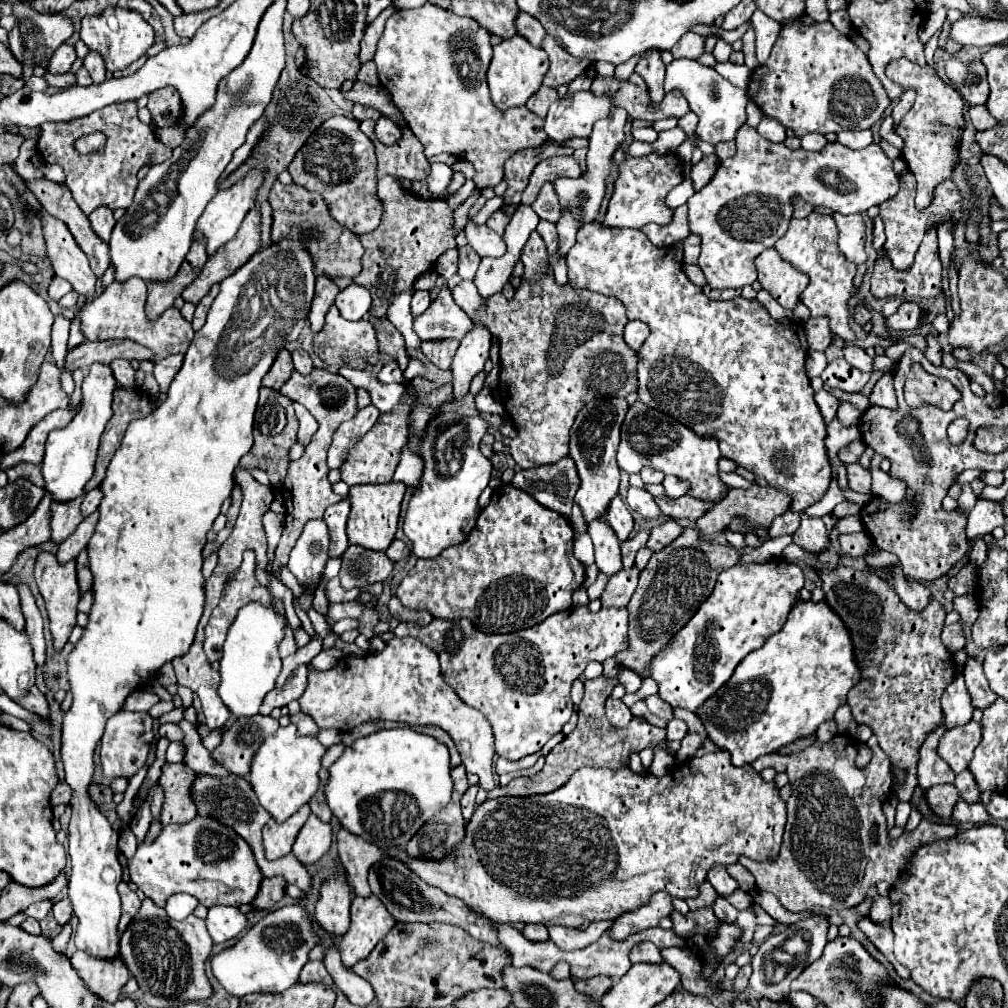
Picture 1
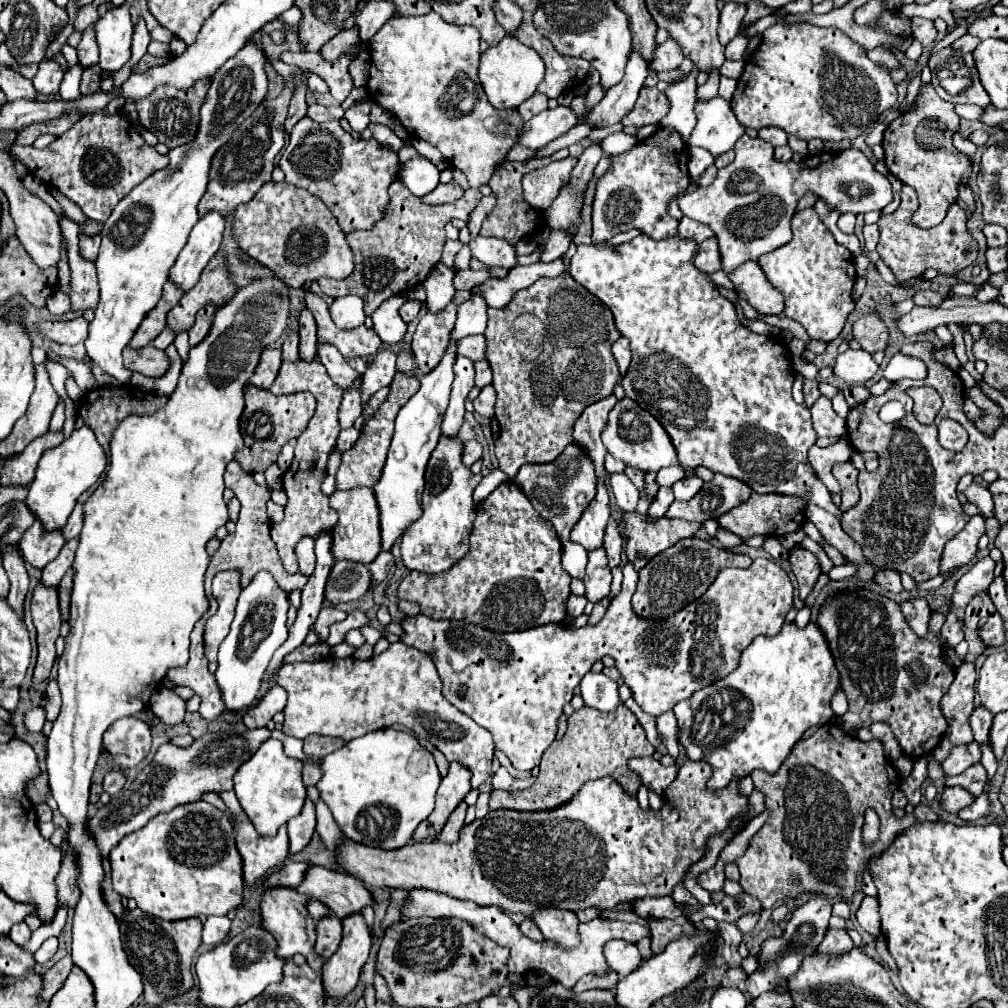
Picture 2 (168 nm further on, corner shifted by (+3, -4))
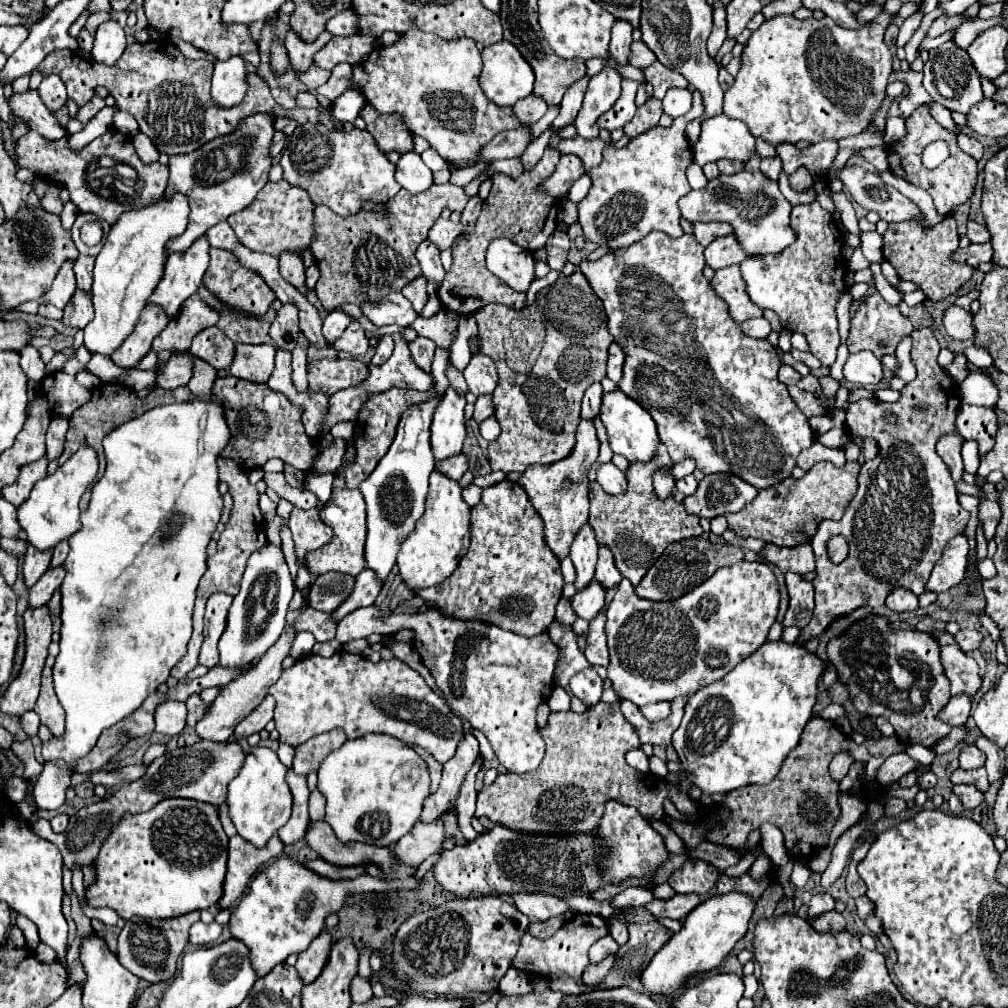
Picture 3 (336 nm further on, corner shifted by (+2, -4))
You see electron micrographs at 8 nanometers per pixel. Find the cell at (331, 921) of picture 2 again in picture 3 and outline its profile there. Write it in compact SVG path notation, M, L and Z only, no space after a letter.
M323 931L303 953L299 953L295 969L305 985L313 983L319 977L321 969L329 959L329 951L331 951L331 935Z

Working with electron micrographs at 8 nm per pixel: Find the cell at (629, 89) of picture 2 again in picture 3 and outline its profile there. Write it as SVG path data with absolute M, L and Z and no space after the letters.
M615 19L613 31L611 31L611 41L609 41L609 51L617 59L619 65L627 65L627 55L629 55L629 45L631 45L631 33L633 25L625 23L623 19Z

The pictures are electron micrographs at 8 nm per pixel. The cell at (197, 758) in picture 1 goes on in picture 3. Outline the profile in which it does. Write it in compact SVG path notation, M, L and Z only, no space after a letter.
M239 835L229 839L229 849L227 849L227 875L223 883L223 895L217 903L217 909L229 909L245 891L251 875L269 859L279 857L283 851L281 839L275 835L269 839L269 843L261 849L249 845L245 839Z

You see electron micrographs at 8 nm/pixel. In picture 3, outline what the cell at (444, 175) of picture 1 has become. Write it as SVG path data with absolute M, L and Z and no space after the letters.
M411 151L401 155L401 159L395 163L395 181L409 193L417 195L433 185L433 175L421 157Z

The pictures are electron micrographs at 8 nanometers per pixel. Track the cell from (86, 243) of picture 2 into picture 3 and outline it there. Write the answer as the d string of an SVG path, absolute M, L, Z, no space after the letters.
M79 257L73 265L73 271L75 271L75 281L77 281L77 289L85 291L89 295L89 287L93 283L93 263L95 259L93 257Z

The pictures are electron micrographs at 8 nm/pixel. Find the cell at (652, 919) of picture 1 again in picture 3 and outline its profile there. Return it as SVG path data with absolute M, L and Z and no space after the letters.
M673 895L671 899L653 899L645 907L657 915L657 917L669 917L669 919L685 919L689 911L693 911L701 899L697 895Z

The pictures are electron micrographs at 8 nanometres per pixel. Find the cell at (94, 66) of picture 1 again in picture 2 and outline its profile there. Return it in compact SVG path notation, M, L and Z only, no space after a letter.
M88 27L82 33L82 41L80 41L80 45L76 49L78 49L80 65L84 69L98 65L98 45L96 45L96 37L94 37L94 29L92 27Z

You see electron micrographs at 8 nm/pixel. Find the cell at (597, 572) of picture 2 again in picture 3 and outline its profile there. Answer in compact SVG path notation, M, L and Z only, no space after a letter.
M591 581L583 591L573 595L571 605L577 617L591 621L603 609L603 601L605 601L605 589L597 581Z

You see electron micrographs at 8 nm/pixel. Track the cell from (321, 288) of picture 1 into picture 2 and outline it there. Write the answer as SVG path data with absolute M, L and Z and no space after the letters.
M308 309L300 313L300 359L312 361L316 355L316 321Z

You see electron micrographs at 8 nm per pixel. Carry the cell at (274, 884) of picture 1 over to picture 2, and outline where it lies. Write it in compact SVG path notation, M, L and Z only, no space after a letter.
M304 861L288 863L278 873L272 873L266 879L264 889L268 889L268 887L298 887L302 883L302 879L304 879L306 869L308 869L308 863L304 863Z

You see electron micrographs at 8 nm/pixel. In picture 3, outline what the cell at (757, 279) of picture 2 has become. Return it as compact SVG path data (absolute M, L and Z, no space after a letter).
M733 265L733 267L725 267L721 271L715 271L715 275L711 279L711 287L727 303L729 315L737 323L743 323L743 321L755 319L755 317L765 317L771 323L773 331L777 331L777 333L783 331L783 327L781 327L781 323L779 323L779 319L777 319L777 315L773 311L759 309L747 297L745 283L743 283L741 273L739 273L739 265Z

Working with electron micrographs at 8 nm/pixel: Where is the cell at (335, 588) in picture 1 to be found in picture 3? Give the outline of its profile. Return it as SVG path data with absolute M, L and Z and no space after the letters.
M219 457L217 459L217 469L219 469L219 481L225 481L229 485L229 493L233 497L233 509L231 509L231 519L225 525L225 531L221 533L219 541L217 541L217 553L207 559L207 571L201 577L199 589L197 589L197 599L195 599L195 611L193 611L193 635L189 639L187 645L187 653L185 657L171 669L171 675L177 679L183 679L195 665L197 665L197 655L203 643L203 613L205 613L205 603L213 593L227 593L227 595L237 595L239 591L239 581L243 577L245 571L245 563L249 559L249 555L255 551L255 547L261 547L267 543L265 537L265 521L261 517L259 511L259 493L255 489L255 485L251 485L247 481L245 471L233 461L233 459L225 459Z

